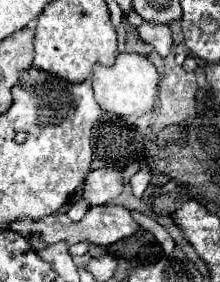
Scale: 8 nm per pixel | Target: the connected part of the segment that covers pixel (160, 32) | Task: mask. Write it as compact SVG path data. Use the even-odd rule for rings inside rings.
M161 24L141 26L137 32L139 32L141 40L149 42L159 52L159 56L167 56L171 52L173 34L171 34L171 28L169 26L161 26Z

